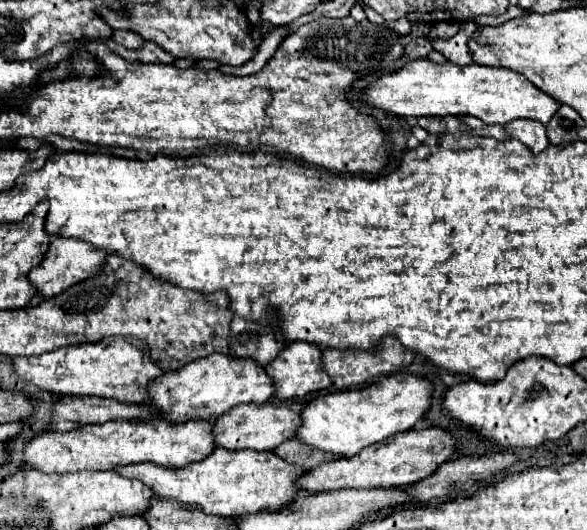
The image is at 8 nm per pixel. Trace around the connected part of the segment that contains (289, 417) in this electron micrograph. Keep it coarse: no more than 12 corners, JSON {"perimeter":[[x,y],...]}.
{"perimeter":[[238,405],[212,423],[216,445],[272,451],[294,437],[288,407]]}

